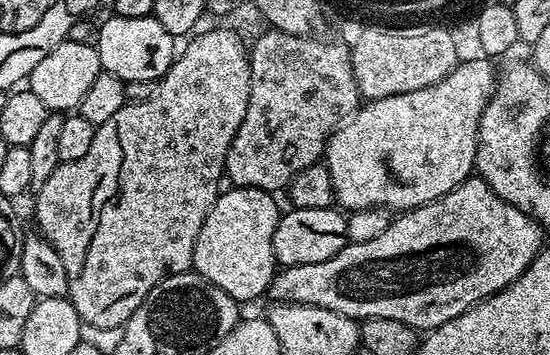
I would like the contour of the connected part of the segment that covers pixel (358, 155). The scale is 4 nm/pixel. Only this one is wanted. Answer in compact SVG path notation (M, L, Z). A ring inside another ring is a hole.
M487 58L457 62L455 69L446 77L442 77L442 81L438 81L426 89L414 89L414 93L398 93L394 97L382 97L381 99L373 99L365 102L357 110L355 115L335 128L332 136L328 139L328 145L325 147L322 156L323 162L326 164L330 177L332 178L332 184L334 185L334 193L336 194L335 202L348 213L370 210L372 208L385 208L392 213L403 213L411 211L414 207L426 205L446 193L450 193L460 183L465 183L473 174L476 166L476 146L478 145L477 135L480 117L486 109L488 99L492 96L492 90L496 87L498 78L497 70L493 70L488 63L491 62Z

